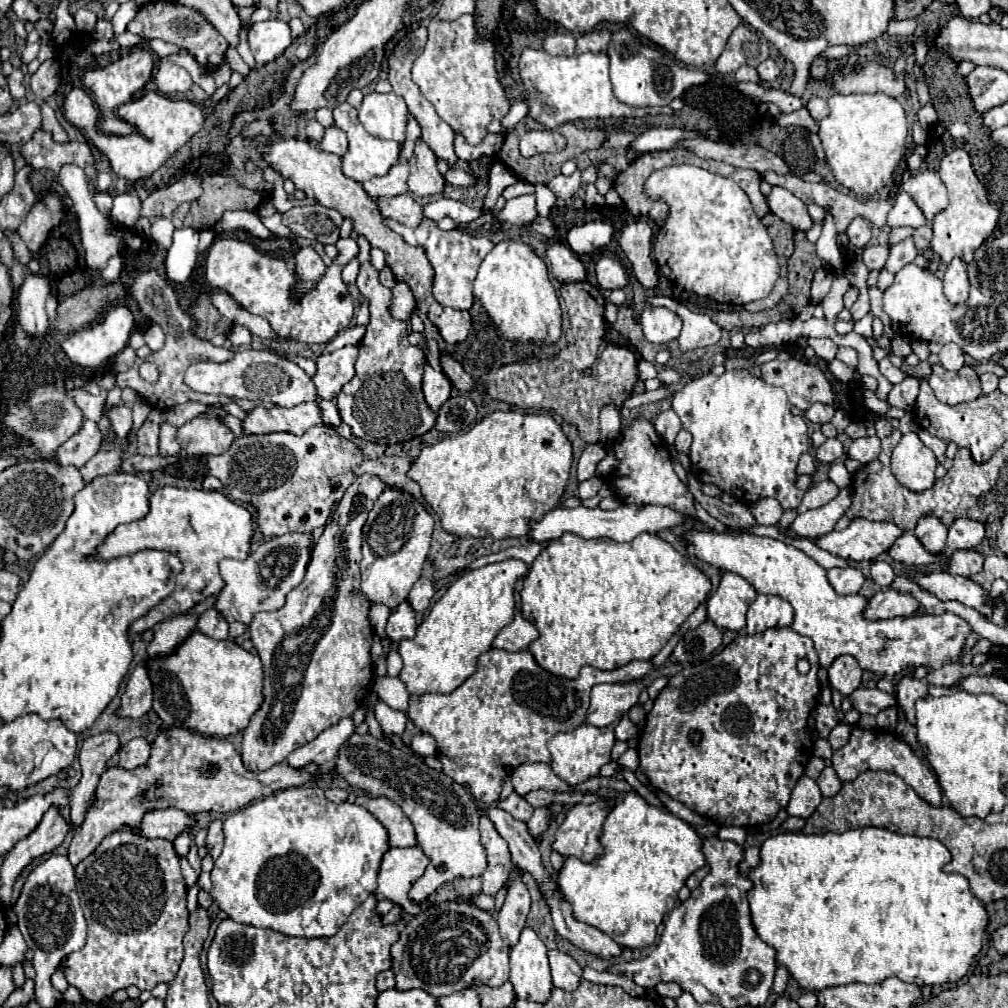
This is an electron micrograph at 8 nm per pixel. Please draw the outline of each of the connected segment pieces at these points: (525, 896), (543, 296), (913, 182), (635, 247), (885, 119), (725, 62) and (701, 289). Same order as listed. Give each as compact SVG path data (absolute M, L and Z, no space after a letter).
M517 868L511 872L509 882L507 882L507 898L503 908L497 914L497 922L499 922L499 930L501 930L501 938L507 946L515 946L519 940L521 930L525 928L525 918L529 914L529 892L525 888L525 884L521 882Z
M513 240L495 244L495 248L485 256L485 260L479 266L479 274L475 278L473 292L505 340L511 340L517 344L527 344L527 342L555 344L561 338L561 308L559 308L555 288L549 282L545 262L533 252L533 248L529 244L513 242Z
M921 170L919 174L905 180L901 188L915 200L929 224L933 222L935 214L947 208L947 188L933 170Z
M637 220L633 224L627 224L619 236L619 246L629 258L633 274L643 288L657 286L657 268L651 262L651 240L653 228L649 220Z
M879 92L879 94L847 94L847 96L835 94L829 98L829 108L831 108L829 116L819 122L819 138L835 180L857 196L873 196L881 192L885 184L891 180L897 164L905 156L905 138L909 130L903 106L895 98Z
M739 24L729 36L723 54L715 62L715 70L719 74L735 74L743 64L755 68L767 58L769 42L761 38L755 30L751 30L747 24Z
M679 164L655 170L645 180L643 192L651 199L662 200L669 206L669 216L655 236L653 252L659 270L671 282L685 288L687 292L695 292L725 304L747 304L769 296L775 280L779 278L779 264L765 226L755 216L749 196L739 188L737 182L697 166Z

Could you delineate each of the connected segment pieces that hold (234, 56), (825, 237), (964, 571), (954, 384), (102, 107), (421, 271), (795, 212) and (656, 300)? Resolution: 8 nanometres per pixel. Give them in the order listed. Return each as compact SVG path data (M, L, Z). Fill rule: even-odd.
M229 46L229 50L227 50L225 58L227 58L227 62L229 62L231 70L237 70L237 72L239 72L239 74L243 74L243 76L247 76L247 74L249 74L249 70L251 70L251 68L241 60L241 56L237 54L237 50L235 50L233 46Z
M827 214L821 238L817 240L817 256L827 260L829 266L833 266L833 270L837 272L837 276L841 276L841 272L845 270L847 264L845 264L845 260L841 256L841 250L839 250L837 242L835 242L835 236L837 236L837 230L835 230L833 218Z
M955 550L949 554L947 572L955 576L973 576L981 572L983 568L983 556L975 550Z
M941 364L933 366L933 374L929 376L929 386L933 388L935 396L945 404L961 404L979 398L979 376L969 368L969 378L965 372L951 372L945 370Z
M135 46L129 54L121 56L117 62L109 64L105 68L89 68L89 70L85 70L85 74L83 74L83 86L87 90L91 90L93 100L97 104L101 132L105 132L105 134L121 134L121 136L127 136L127 134L135 132L135 128L131 124L127 124L125 120L121 120L117 116L117 108L121 104L129 102L137 90L143 90L143 86L153 76L153 64L155 64L153 52L147 50L147 48L143 48L143 46Z
M277 138L267 146L261 146L265 160L273 170L277 170L283 178L289 178L295 182L295 188L303 190L307 198L315 198L319 204L337 210L343 218L353 220L353 230L359 236L365 236L371 246L381 248L385 252L387 264L393 268L397 280L407 282L415 294L417 300L417 310L427 314L429 320L439 328L443 340L447 344L457 344L463 342L469 336L471 330L471 316L469 312L459 312L453 308L443 308L431 294L433 288L433 276L435 270L429 264L425 250L417 246L409 246L399 234L395 234L389 226L385 226L385 218L379 212L377 202L361 188L359 182L347 178L341 172L341 158L335 154L327 154L323 150L317 150L311 142L307 140L297 140L297 138Z
M775 186L767 196L767 202L771 212L777 214L783 222L791 224L795 230L809 230L813 226L813 220L807 212L807 204L793 196L789 190Z
M647 296L645 304L647 306L665 306L671 312L681 316L681 320L683 320L683 330L679 336L681 350L695 350L701 346L711 346L711 344L719 342L719 338L721 338L721 328L709 316L691 312L685 304L675 302L669 296Z

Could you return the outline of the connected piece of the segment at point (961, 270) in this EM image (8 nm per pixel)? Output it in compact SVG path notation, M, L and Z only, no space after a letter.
M953 258L953 262L947 266L945 278L943 278L943 292L951 304L963 304L969 296L969 280L965 272L965 262Z

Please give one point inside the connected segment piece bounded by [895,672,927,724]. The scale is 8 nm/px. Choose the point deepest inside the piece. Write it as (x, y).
(909, 689)

